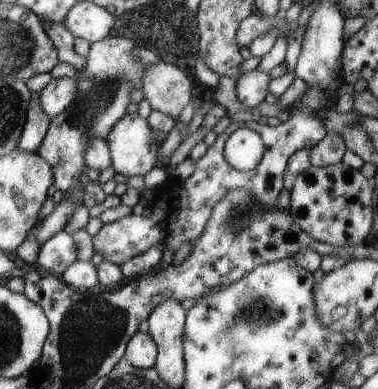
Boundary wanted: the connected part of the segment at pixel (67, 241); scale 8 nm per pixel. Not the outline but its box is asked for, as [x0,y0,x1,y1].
[35,230,76,276]

